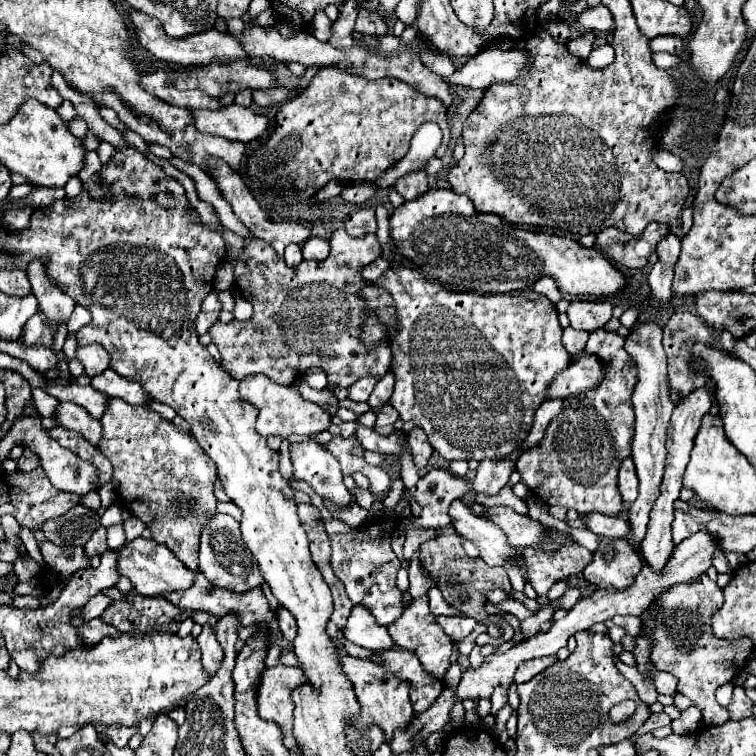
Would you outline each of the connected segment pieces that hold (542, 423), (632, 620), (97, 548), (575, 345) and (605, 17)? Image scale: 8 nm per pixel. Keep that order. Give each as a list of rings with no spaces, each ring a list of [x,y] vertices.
[[[557,397],[557,399],[549,399],[545,401],[537,413],[535,413],[535,421],[533,421],[533,429],[531,429],[531,437],[527,437],[527,441],[523,443],[523,449],[529,449],[531,445],[537,445],[537,441],[541,441],[549,421],[563,409],[563,399]]]
[[[613,617],[611,619],[615,625],[623,627],[631,637],[635,637],[635,633],[639,633],[639,617]]]
[[[97,529],[85,543],[85,557],[101,555],[107,549],[107,529]]]
[[[573,327],[563,329],[563,345],[569,353],[583,351],[585,343],[587,343],[587,337],[589,337],[587,331],[579,331],[579,329],[573,329]]]
[[[599,5],[595,9],[587,9],[583,13],[577,13],[577,23],[587,29],[587,31],[611,31],[613,29],[613,21],[611,21],[611,13],[607,7]]]

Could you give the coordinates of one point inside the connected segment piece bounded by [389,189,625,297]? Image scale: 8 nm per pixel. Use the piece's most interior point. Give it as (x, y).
(484, 254)

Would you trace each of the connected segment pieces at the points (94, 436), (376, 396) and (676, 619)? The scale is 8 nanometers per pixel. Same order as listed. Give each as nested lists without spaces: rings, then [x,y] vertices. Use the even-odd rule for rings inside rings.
[[[59,403],[55,419],[65,427],[65,429],[73,429],[79,431],[91,445],[97,445],[101,441],[101,425],[99,421],[95,421],[85,409],[79,409],[79,405],[71,405],[71,403]]]
[[[387,371],[387,373],[383,375],[383,379],[379,379],[379,383],[377,383],[377,387],[375,387],[375,391],[371,393],[371,397],[369,397],[367,403],[369,403],[373,409],[379,409],[379,407],[387,405],[389,399],[391,399],[391,393],[393,393],[393,385],[395,385],[395,373],[393,373],[393,371]]]
[[[705,573],[693,581],[671,585],[663,595],[663,613],[659,613],[657,643],[651,653],[659,671],[667,671],[679,679],[677,691],[687,695],[693,705],[703,709],[705,725],[721,725],[729,719],[727,709],[715,701],[715,691],[737,677],[753,653],[753,641],[741,639],[717,639],[711,633],[711,613],[723,605],[723,589],[711,581]]]

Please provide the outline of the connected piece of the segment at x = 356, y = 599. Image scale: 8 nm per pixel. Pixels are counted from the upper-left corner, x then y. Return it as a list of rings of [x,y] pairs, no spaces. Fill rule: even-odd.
[[[371,521],[347,535],[331,535],[329,539],[333,547],[331,565],[339,581],[345,585],[347,597],[355,605],[367,607],[381,625],[395,621],[395,617],[399,617],[403,611],[403,593],[395,585],[395,575],[401,567],[401,561],[393,553],[389,539],[379,539],[379,523]]]

